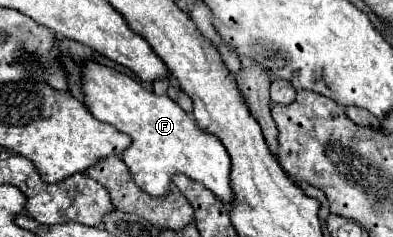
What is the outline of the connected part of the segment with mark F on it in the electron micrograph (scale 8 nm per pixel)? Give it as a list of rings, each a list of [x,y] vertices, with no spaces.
[[[84,61],[82,67],[82,93],[88,111],[118,131],[130,135],[132,143],[122,151],[122,161],[128,165],[132,181],[148,195],[166,195],[170,191],[170,179],[176,173],[184,173],[190,179],[202,183],[224,203],[232,203],[230,187],[230,159],[218,137],[198,129],[196,121],[184,113],[168,95],[156,95],[144,89],[132,77],[104,67],[96,61]]]

